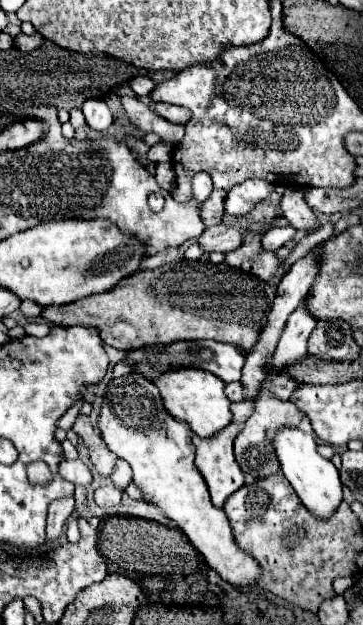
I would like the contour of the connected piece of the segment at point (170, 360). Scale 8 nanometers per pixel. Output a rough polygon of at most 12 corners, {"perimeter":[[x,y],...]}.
{"perimeter":[[179,341],[129,351],[151,381],[167,369],[197,367],[239,381],[245,357],[231,343]]}

